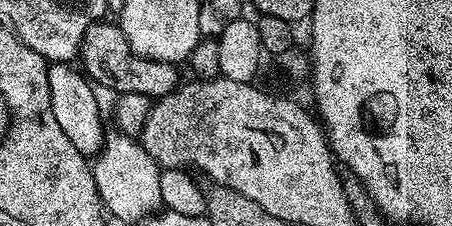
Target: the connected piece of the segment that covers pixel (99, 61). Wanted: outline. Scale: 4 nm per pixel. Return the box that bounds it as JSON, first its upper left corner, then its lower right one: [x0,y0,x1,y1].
[79,22,179,98]

